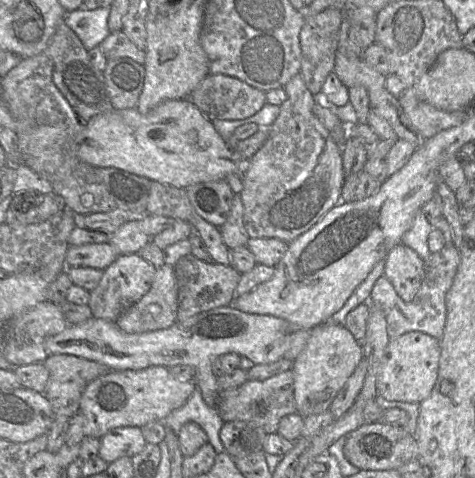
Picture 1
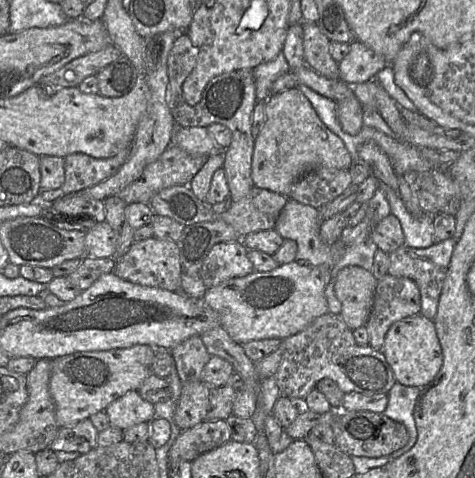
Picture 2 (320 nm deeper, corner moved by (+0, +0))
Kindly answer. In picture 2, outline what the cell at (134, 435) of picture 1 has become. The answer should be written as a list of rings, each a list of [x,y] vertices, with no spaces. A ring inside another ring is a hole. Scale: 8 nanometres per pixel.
[[[130,390],[110,403],[104,410],[110,425],[126,429],[155,418],[155,405],[144,400],[137,390]]]

